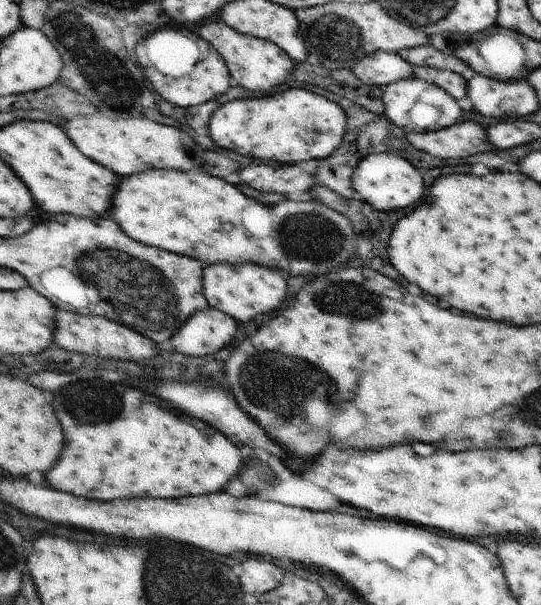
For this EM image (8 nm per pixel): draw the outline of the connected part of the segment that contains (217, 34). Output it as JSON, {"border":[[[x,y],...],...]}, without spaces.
{"border":[[[219,18],[202,23],[195,30],[202,39],[210,42],[210,45],[213,45],[214,49],[217,49],[218,53],[222,55],[228,66],[233,84],[253,91],[253,93],[258,92],[261,95],[274,89],[274,87],[278,87],[278,85],[282,85],[294,69],[293,59],[272,40],[238,33]]]}

